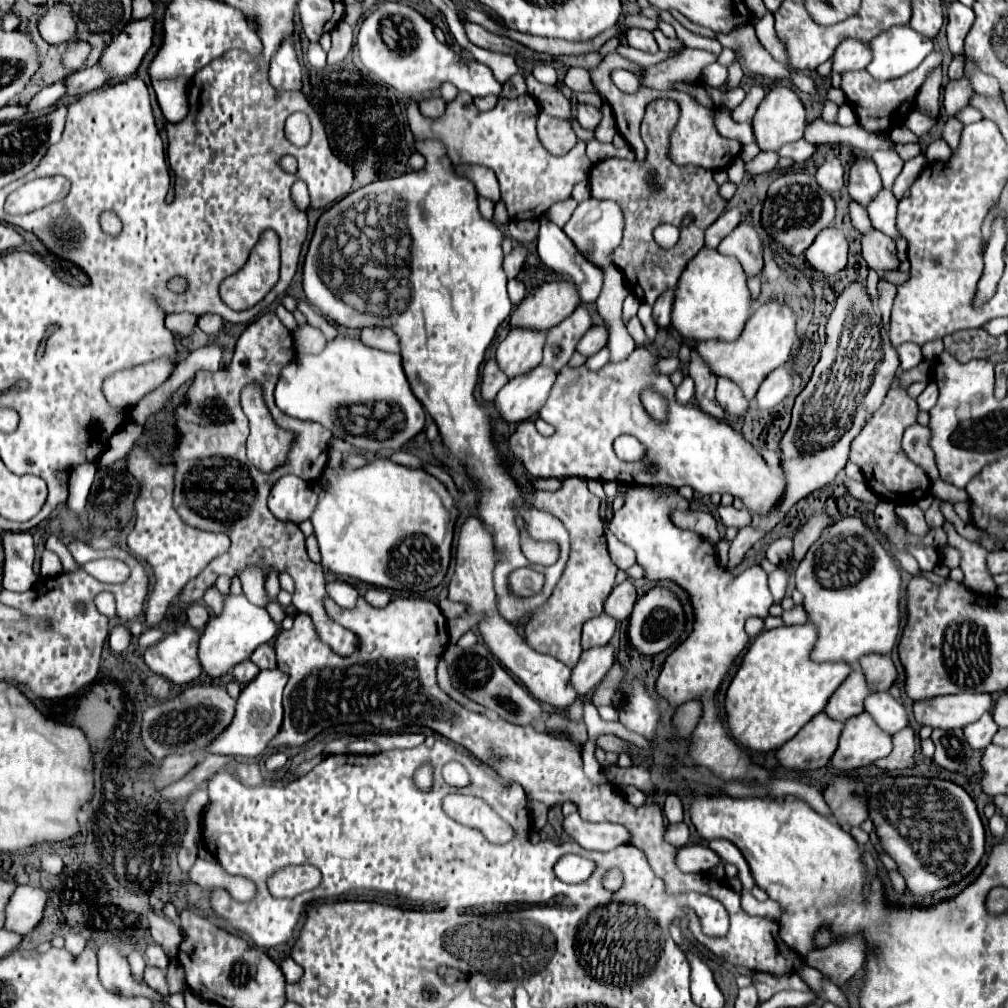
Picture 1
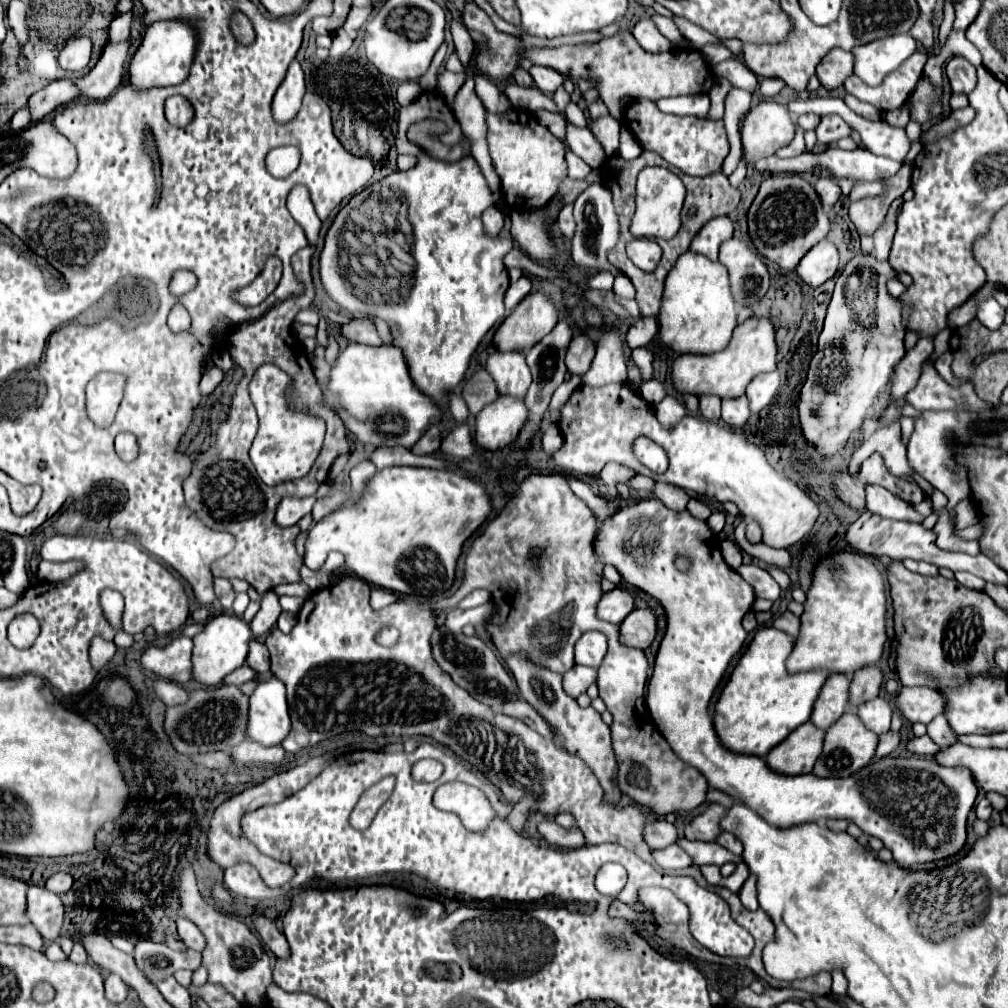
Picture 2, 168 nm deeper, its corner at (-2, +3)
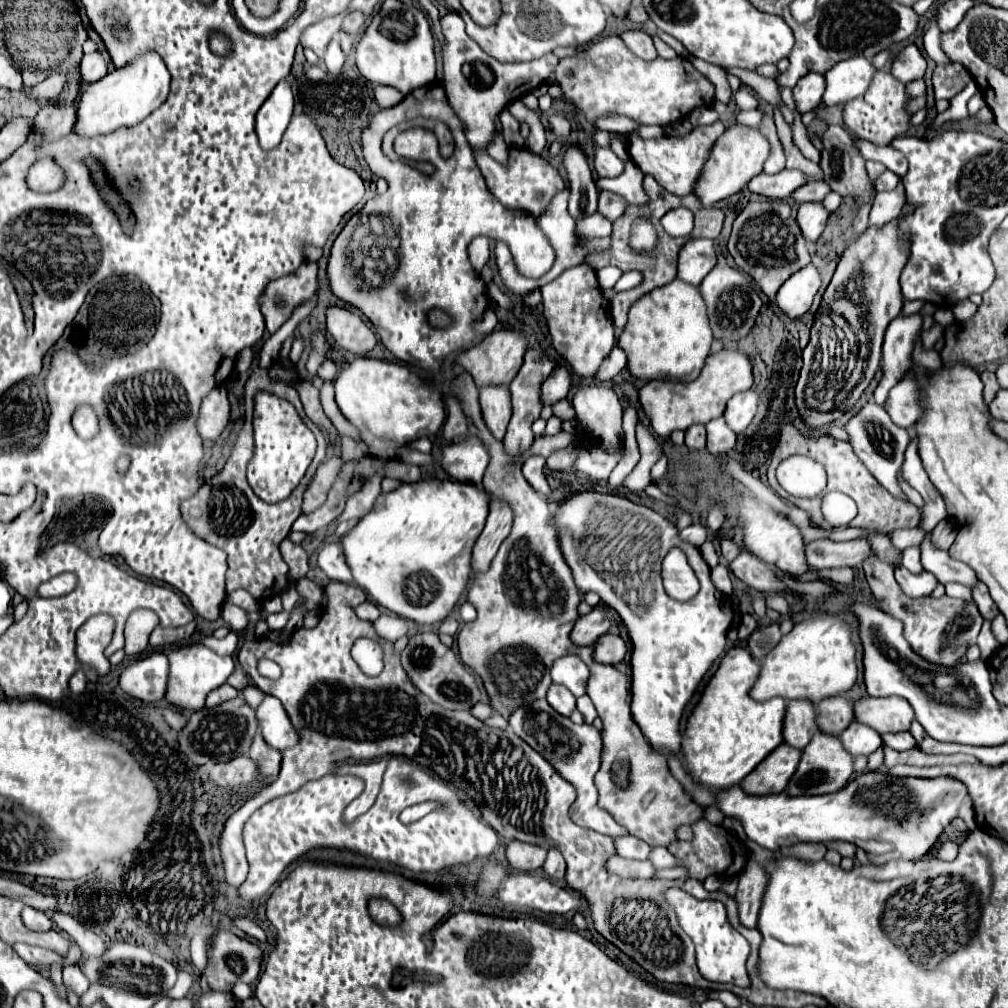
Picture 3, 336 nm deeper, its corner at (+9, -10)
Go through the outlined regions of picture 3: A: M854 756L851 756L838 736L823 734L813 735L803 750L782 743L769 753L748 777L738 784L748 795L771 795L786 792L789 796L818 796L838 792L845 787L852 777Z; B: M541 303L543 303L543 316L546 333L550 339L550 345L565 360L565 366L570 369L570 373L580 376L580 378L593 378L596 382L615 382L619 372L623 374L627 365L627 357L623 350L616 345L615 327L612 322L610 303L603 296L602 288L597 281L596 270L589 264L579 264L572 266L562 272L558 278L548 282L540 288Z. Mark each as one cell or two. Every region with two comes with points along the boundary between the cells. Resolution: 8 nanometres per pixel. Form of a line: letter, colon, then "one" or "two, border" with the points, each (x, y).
A: two, border (802, 751), (796, 768), (784, 787), (785, 790)
B: two, border (616, 345), (602, 360), (592, 377)

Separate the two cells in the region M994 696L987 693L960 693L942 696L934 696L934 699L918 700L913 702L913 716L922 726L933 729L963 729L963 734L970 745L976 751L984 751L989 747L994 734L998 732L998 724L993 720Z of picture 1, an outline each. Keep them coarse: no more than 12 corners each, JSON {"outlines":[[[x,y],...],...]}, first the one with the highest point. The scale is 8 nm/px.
{"outlines":[[[987,693],[934,696],[913,702],[922,726],[953,729],[993,708]],[[992,712],[963,727],[963,734],[976,751],[989,747],[998,724]]]}

